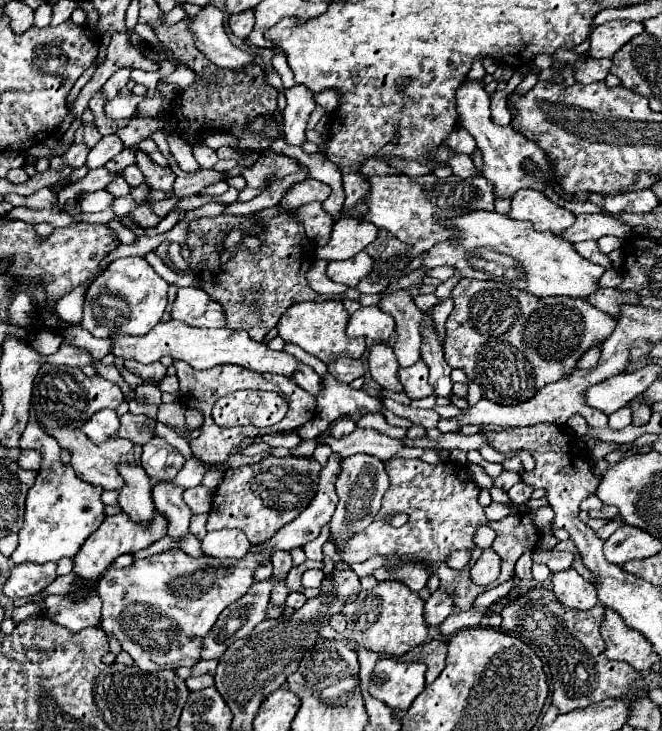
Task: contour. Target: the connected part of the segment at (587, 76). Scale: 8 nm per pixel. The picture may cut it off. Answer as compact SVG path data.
M559 51L559 55L555 55L555 59L569 63L573 67L573 77L577 83L589 85L589 83L597 83L597 81L605 81L609 67L611 67L611 59L589 59L583 61L583 57L575 55L573 51Z

